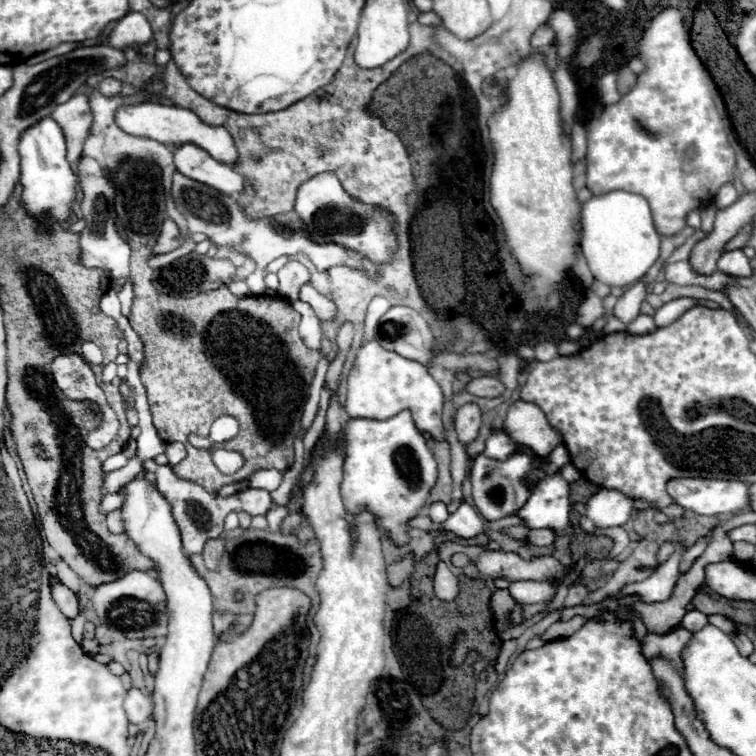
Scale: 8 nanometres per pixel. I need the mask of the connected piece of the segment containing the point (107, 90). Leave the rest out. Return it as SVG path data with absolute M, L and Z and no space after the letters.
M106 77L98 83L98 91L106 97L116 97L120 95L120 89L122 89L122 83L118 79L112 79L112 77Z

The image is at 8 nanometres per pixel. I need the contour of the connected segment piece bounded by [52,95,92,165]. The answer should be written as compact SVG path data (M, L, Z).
M74 95L66 103L58 105L52 113L52 119L62 127L66 137L66 157L70 165L76 165L82 155L82 145L88 137L92 125L92 113L88 107L88 97Z

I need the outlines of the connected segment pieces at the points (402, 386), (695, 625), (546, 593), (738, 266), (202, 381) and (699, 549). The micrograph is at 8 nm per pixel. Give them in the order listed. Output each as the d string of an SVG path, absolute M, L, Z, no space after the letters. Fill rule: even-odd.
M368 341L360 347L354 367L348 375L348 399L346 399L346 413L356 419L388 419L402 409L410 409L416 421L416 427L424 433L430 433L434 439L444 437L442 425L442 407L444 395L440 385L432 379L424 365L400 357L398 353L386 351L378 341Z
M688 611L688 613L684 615L682 623L680 623L680 627L688 629L688 631L692 631L692 633L700 631L704 625L708 625L708 615L704 615L704 613L700 613L700 611Z
M512 581L508 591L518 603L542 603L554 597L556 587L548 581Z
M742 249L724 253L716 265L722 273L732 275L732 277L750 277L752 275L752 263L748 261L748 257L744 255Z
M126 161L112 177L112 183L116 187L116 225L132 249L130 279L134 283L134 305L128 319L134 331L140 335L146 351L146 367L142 369L140 377L148 393L154 427L160 439L166 443L182 441L188 449L188 457L176 465L176 473L198 483L208 493L216 493L222 485L242 481L258 469L286 471L294 463L294 439L300 427L304 405L308 401L304 395L320 361L320 351L306 347L298 333L302 315L294 311L284 299L268 301L266 297L254 295L238 299L226 285L220 285L214 291L202 291L194 297L168 297L156 293L152 287L152 269L148 267L148 259L152 257L152 245L160 233L166 213L160 169L156 169L156 165L148 165L146 161ZM220 415L232 415L240 423L240 433L232 441L214 445L216 449L230 449L244 455L246 465L234 475L222 475L218 469L214 469L212 453L208 449L192 451L192 445L188 443L190 433L208 437L210 425Z
M710 535L706 537L706 539L702 539L702 541L698 541L694 547L690 547L684 555L682 555L682 559L680 559L680 573L686 573L692 565L694 565L694 561L704 553L704 549L706 549L706 545L708 545L708 541L710 541Z

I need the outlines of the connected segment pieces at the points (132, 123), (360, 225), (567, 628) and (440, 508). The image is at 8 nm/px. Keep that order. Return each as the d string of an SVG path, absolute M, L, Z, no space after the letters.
M144 101L144 103L136 103L136 105L122 105L116 111L114 117L116 125L136 137L148 137L154 141L160 141L164 145L180 145L180 143L194 143L198 147L202 147L204 151L208 151L212 157L216 157L222 163L236 163L236 147L234 141L230 137L230 133L224 127L210 127L204 125L196 113L192 113L190 109L182 109L176 105L168 105L168 103L156 103L156 101Z
M320 173L300 185L296 195L296 213L306 221L314 241L338 243L342 247L358 251L370 261L390 261L392 249L396 247L396 235L392 233L392 217L384 213L384 209L376 209L352 199L334 173Z
M572 617L570 621L556 621L540 635L540 639L542 641L554 641L560 637L570 637L572 633L576 633L584 625L584 621L586 621L584 617Z
M432 503L428 515L430 515L430 519L432 519L434 523L444 523L450 513L448 513L448 509L446 509L444 503Z

